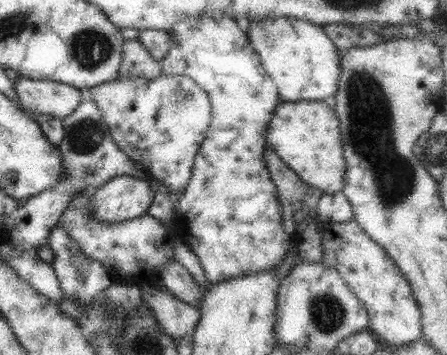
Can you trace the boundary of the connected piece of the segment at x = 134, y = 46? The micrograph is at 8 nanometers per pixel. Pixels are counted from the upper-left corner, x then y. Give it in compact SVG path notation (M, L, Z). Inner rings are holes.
M138 38L124 41L118 78L153 78L161 71L161 62L154 59Z

